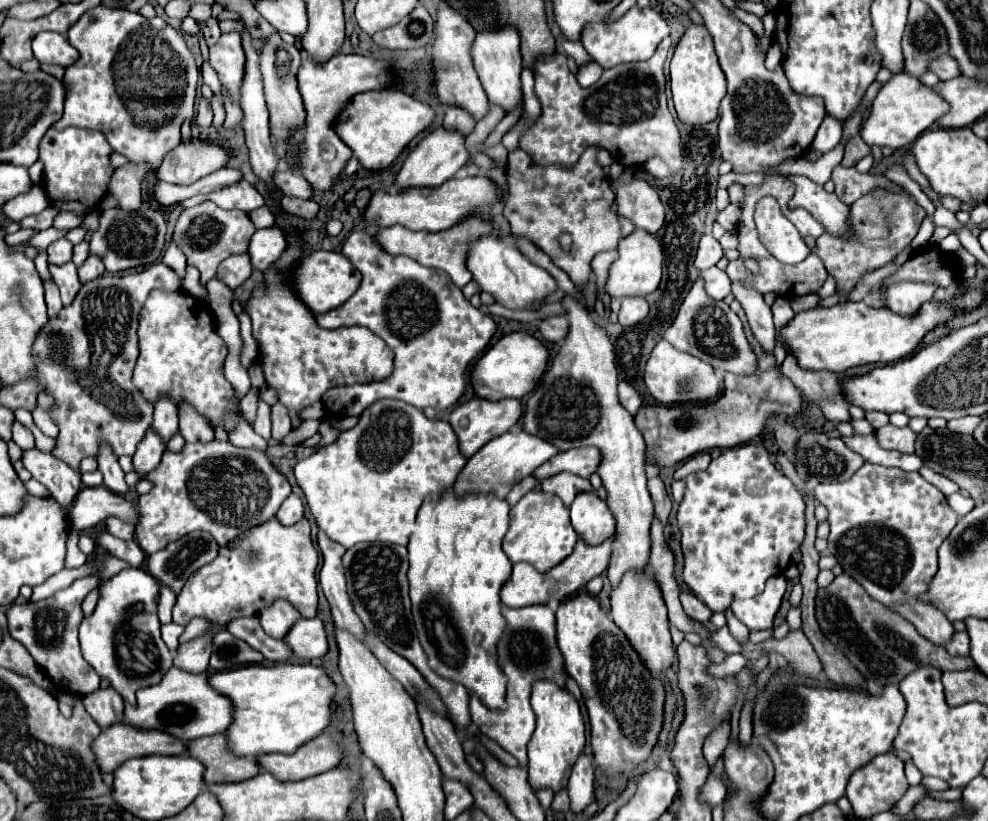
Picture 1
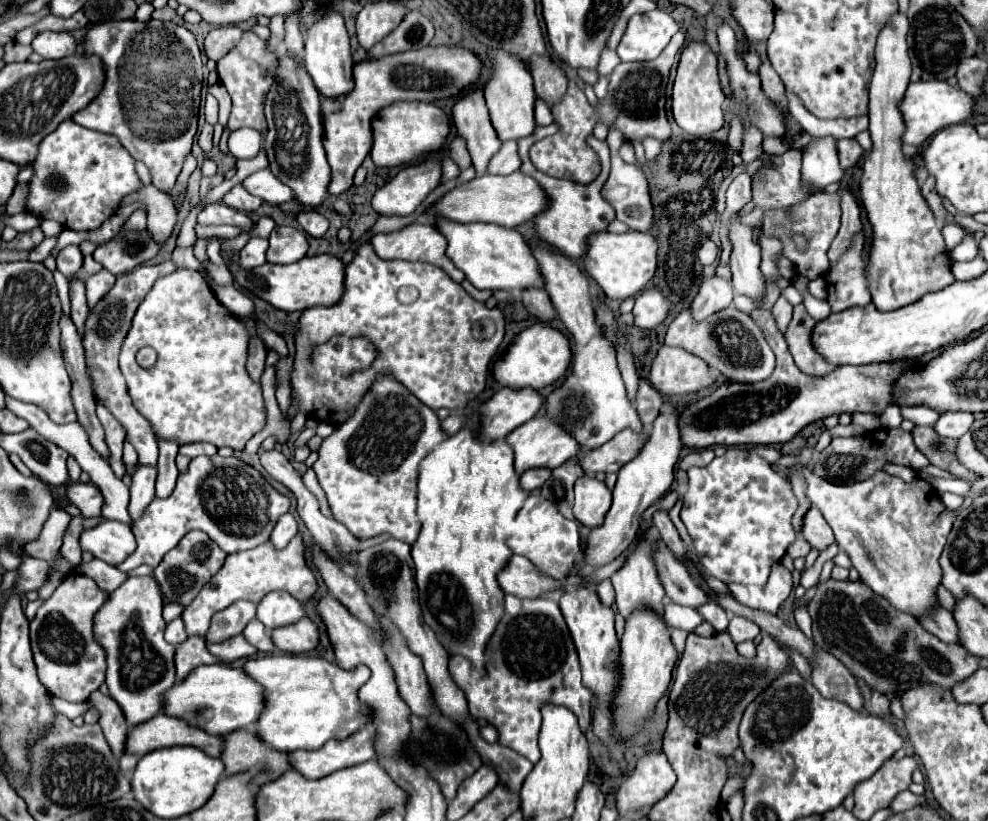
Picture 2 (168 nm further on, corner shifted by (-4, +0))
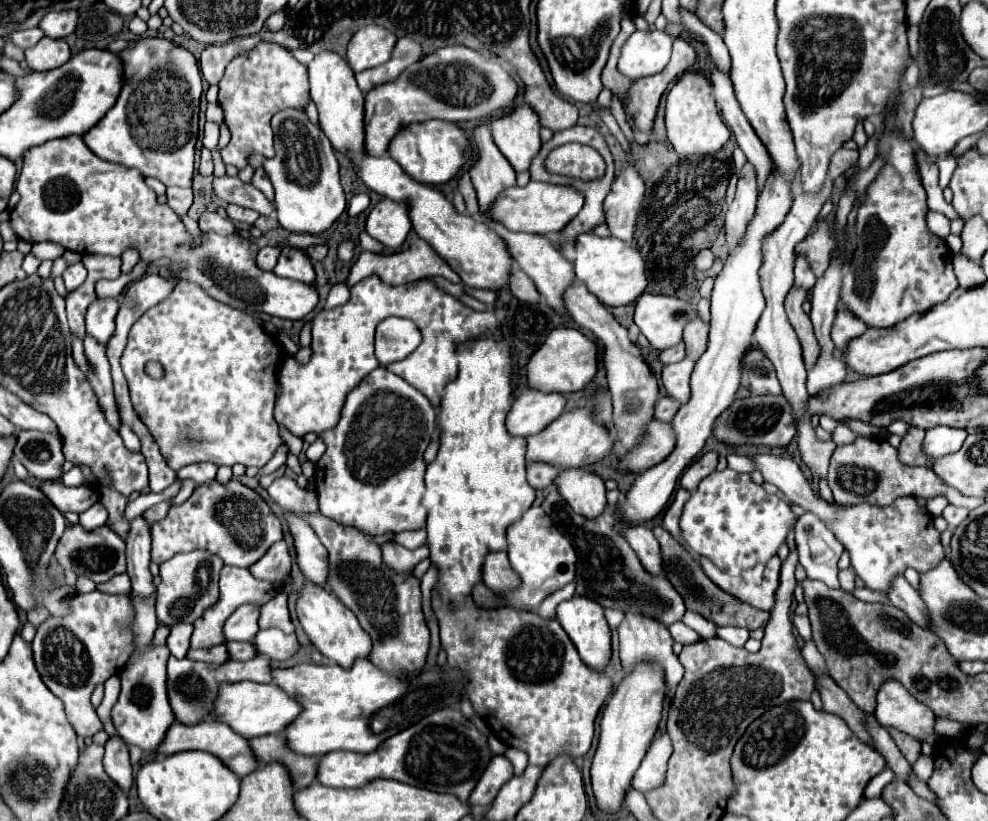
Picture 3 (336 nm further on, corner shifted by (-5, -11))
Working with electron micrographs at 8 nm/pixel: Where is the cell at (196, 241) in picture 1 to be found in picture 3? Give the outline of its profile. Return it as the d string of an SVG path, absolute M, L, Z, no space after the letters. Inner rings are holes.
M216 211L202 213L198 223L200 223L202 231L214 231L214 233L220 233L220 235L234 235L236 233L236 225L230 219L218 215Z

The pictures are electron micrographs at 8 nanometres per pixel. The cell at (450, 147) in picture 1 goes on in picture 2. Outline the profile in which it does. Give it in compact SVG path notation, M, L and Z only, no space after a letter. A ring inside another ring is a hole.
M427 160L417 166L401 170L389 184L379 188L373 196L373 210L379 216L409 216L439 186L441 164Z

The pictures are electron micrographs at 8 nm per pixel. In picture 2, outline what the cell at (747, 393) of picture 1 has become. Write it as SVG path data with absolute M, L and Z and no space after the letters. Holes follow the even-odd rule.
M753 312L751 318L759 324L763 330L769 346L773 346L773 352L777 354L777 368L771 378L757 382L757 384L737 384L737 382L725 382L721 384L711 396L697 400L689 408L685 408L681 416L681 438L683 444L689 448L707 448L713 444L723 444L723 446L741 446L741 444L785 444L785 442L743 442L743 440L791 440L797 432L801 432L807 424L821 420L829 414L855 414L855 412L869 412L869 414L881 414L887 406L895 402L895 384L901 378L905 370L909 370L909 364L905 360L895 360L895 362L877 362L877 364L867 364L867 366L839 366L831 374L825 374L821 378L817 376L807 376L797 370L793 364L793 358L787 350L787 342L783 332L777 328L777 322L771 312Z

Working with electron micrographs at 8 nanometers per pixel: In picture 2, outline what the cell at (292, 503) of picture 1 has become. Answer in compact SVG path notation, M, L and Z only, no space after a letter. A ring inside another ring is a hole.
M287 512L285 516L279 518L279 522L277 522L277 526L275 526L273 534L271 534L271 544L273 544L273 548L277 548L277 550L285 548L287 542L291 542L291 538L293 538L295 534L297 534L297 522L295 522L295 518Z

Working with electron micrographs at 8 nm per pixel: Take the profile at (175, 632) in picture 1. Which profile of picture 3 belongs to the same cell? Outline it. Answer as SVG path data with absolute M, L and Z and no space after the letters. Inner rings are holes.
M182 623L182 625L172 627L166 643L168 643L168 649L174 657L178 657L178 659L186 657L188 649L190 649L190 635L192 635L192 625Z

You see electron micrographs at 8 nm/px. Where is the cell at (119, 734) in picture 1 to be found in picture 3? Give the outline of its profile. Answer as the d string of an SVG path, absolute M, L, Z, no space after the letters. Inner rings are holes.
M206 719L202 723L196 723L196 725L184 725L180 721L174 721L170 725L170 729L166 731L166 737L164 737L162 745L158 745L156 753L158 755L174 755L174 753L180 753L180 751L190 751L190 749L212 753L214 757L222 759L222 763L228 765L238 777L244 777L244 775L252 773L258 767L258 761L254 759L254 755L248 747L248 741L244 737L234 733L228 725L206 721Z

